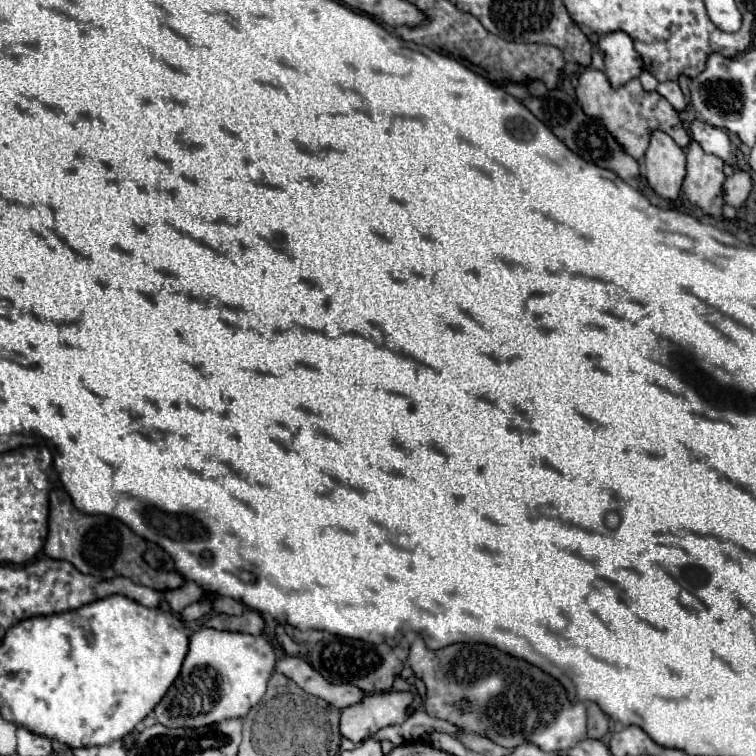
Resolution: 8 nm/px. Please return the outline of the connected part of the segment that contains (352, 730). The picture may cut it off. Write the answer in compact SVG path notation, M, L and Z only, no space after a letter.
M392 691L382 695L366 695L358 705L342 709L340 731L346 739L360 743L370 735L376 735L382 727L402 725L406 709L412 705L412 693Z

